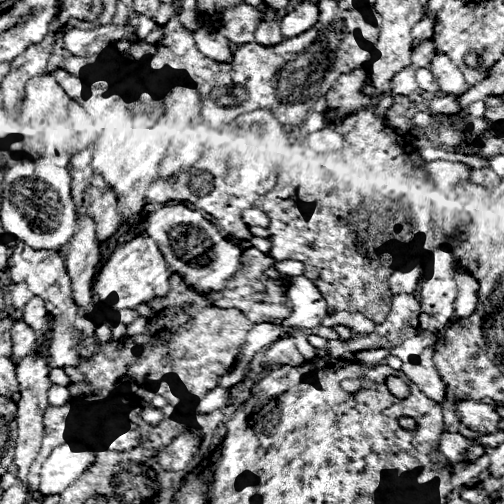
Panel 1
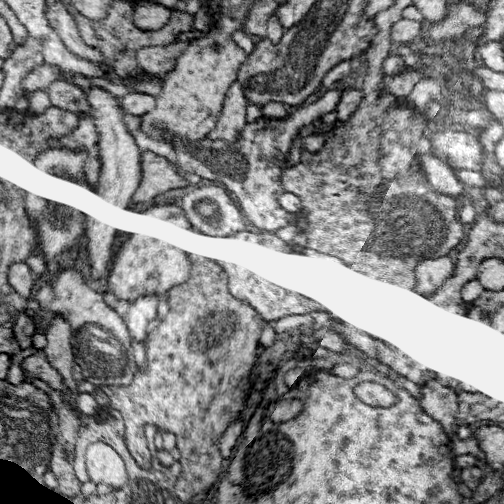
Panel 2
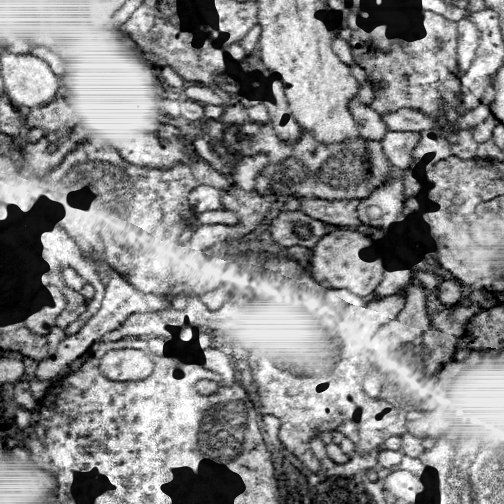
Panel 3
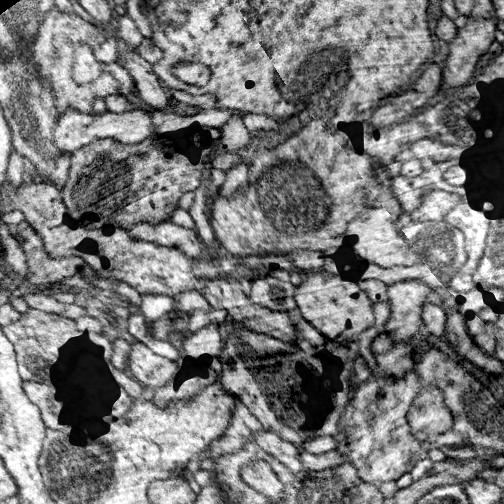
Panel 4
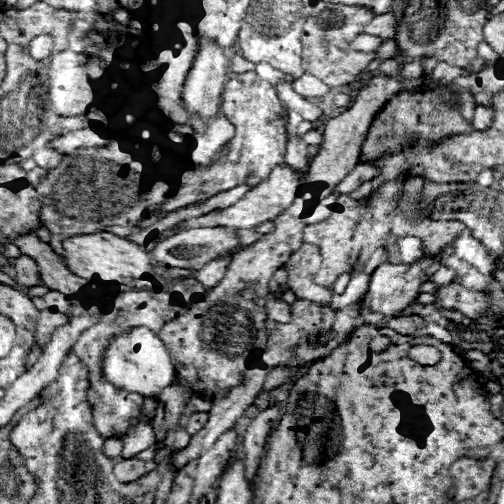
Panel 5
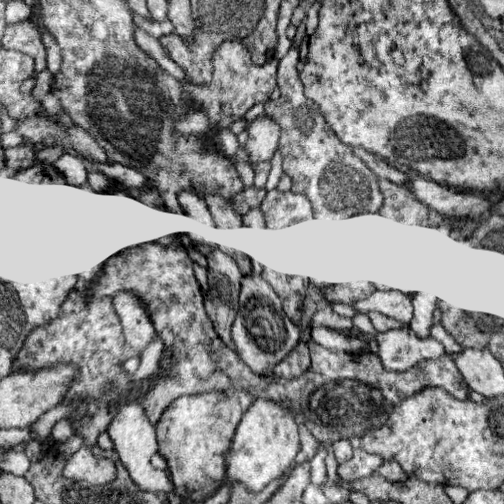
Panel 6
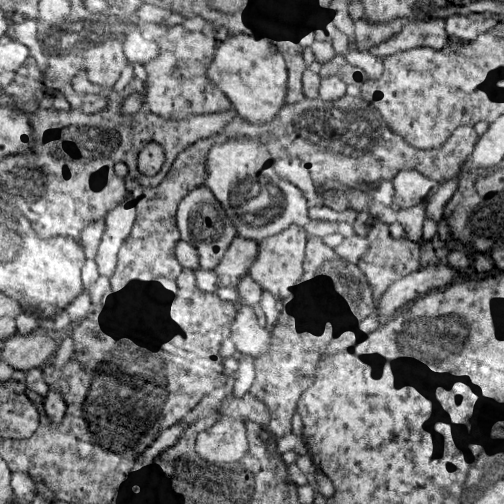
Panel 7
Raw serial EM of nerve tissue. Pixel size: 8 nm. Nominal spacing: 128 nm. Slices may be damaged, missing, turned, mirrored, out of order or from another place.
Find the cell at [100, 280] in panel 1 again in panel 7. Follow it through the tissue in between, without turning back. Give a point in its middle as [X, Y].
[247, 67]

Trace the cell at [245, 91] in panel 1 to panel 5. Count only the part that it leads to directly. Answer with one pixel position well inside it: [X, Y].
[325, 34]

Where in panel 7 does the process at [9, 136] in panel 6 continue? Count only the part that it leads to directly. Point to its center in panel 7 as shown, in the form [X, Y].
[0, 327]

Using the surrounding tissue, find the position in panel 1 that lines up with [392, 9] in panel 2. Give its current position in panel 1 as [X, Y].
[396, 57]

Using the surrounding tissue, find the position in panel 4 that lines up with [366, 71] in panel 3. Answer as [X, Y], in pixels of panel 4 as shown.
[241, 464]

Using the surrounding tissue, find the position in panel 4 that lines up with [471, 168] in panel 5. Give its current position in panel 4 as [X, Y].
[34, 186]

